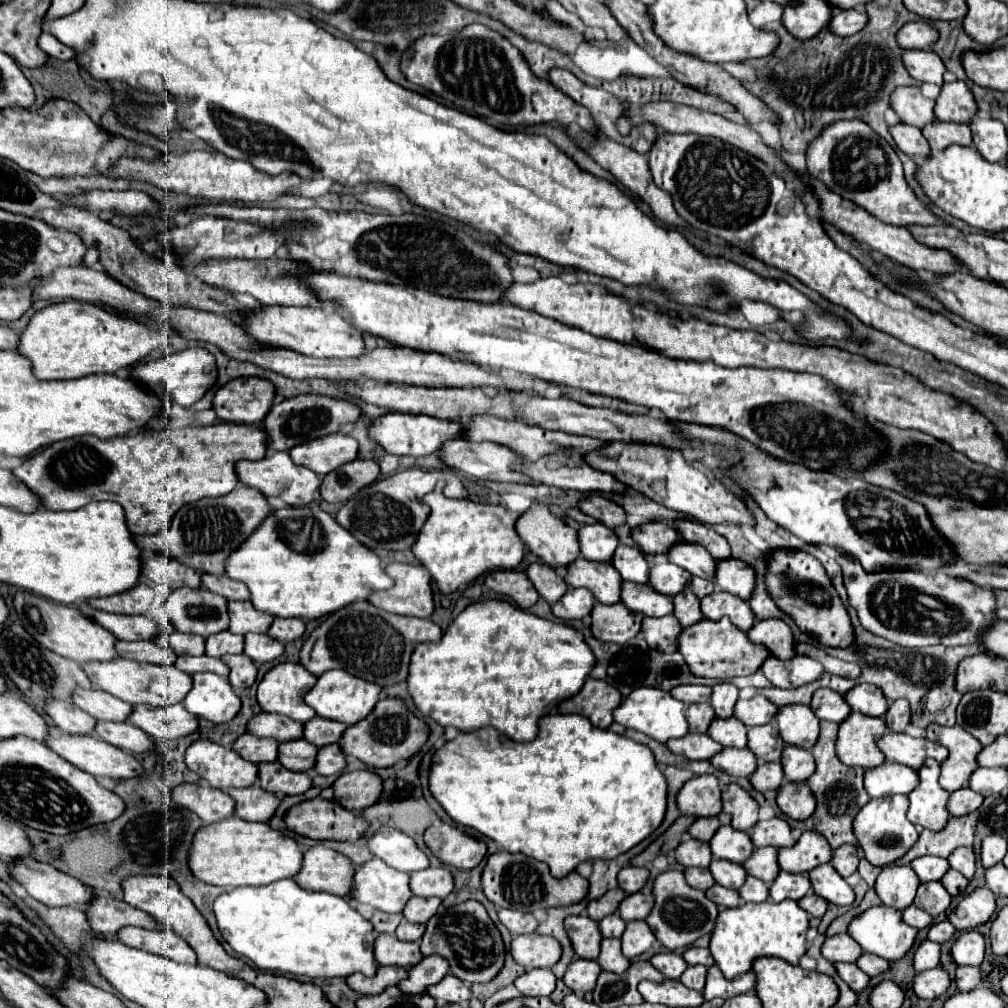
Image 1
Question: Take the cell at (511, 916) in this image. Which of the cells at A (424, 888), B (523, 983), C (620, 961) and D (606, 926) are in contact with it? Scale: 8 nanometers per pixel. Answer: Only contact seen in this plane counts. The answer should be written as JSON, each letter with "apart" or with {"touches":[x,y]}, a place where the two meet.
{"A":"apart","B":"apart","C":"apart","D":"apart"}

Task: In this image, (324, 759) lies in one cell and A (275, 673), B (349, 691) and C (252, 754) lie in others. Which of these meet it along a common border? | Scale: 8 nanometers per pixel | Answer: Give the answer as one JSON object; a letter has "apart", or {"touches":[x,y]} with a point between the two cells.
{"A":"apart","B":"apart","C":"apart"}

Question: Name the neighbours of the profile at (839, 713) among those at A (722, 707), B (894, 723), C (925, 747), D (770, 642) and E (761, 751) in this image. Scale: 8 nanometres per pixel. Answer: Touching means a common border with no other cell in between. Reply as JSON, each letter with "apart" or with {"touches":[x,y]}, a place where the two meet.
{"A":"apart","B":"apart","C":"apart","D":"apart","E":"apart"}

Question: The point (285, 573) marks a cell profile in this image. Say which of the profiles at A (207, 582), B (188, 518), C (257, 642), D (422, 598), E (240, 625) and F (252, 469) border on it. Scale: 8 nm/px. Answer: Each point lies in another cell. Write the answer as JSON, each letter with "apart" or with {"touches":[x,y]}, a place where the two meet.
{"A":{"touches":[241,582]},"B":{"touches":[244,540]},"C":"apart","D":{"touches":[383,589]},"E":{"touches":[260,611]},"F":{"touches":[298,505]}}

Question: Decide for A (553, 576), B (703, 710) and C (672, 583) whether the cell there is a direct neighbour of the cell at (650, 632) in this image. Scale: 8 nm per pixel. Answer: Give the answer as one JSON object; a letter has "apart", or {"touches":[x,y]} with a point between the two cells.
{"A":"apart","B":"apart","C":"apart"}

